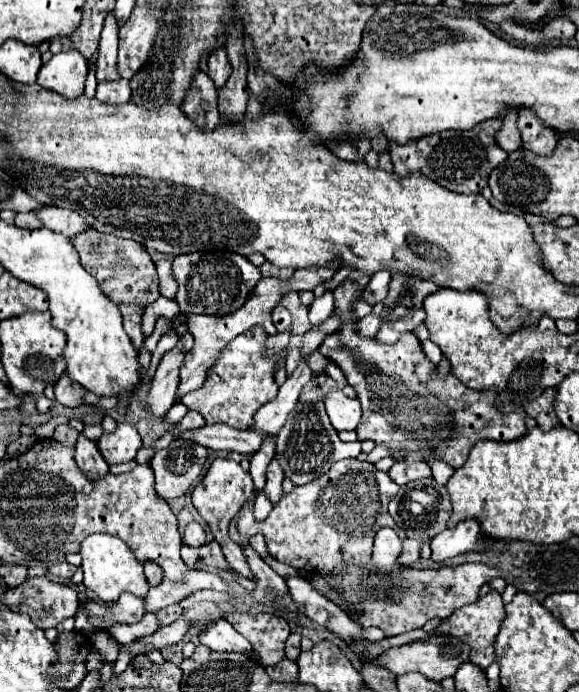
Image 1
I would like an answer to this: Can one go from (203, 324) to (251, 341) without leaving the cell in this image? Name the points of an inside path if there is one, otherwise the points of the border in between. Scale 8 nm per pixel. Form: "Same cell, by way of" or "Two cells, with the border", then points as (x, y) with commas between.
Two cells, with the border (204, 383), (212, 366), (215, 366), (216, 358), (219, 358), (224, 346), (227, 346), (228, 342), (256, 326), (262, 327), (268, 335)

